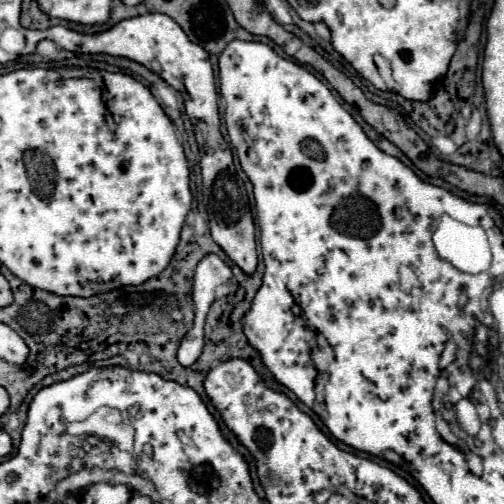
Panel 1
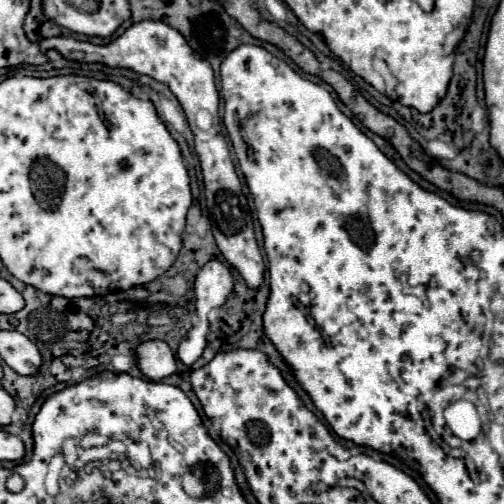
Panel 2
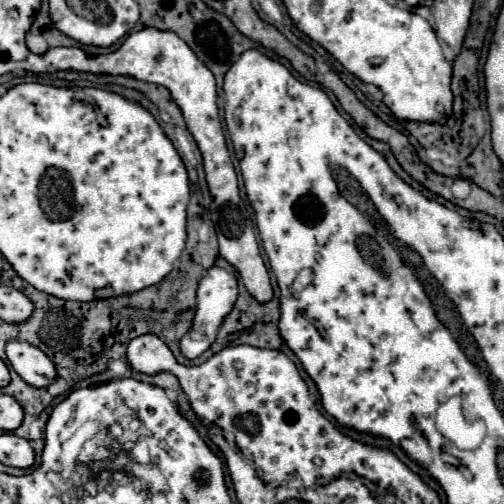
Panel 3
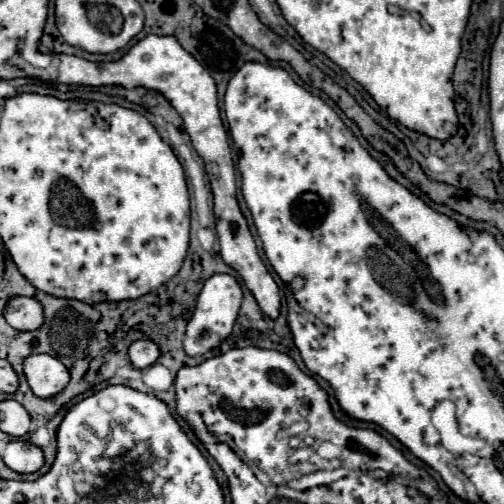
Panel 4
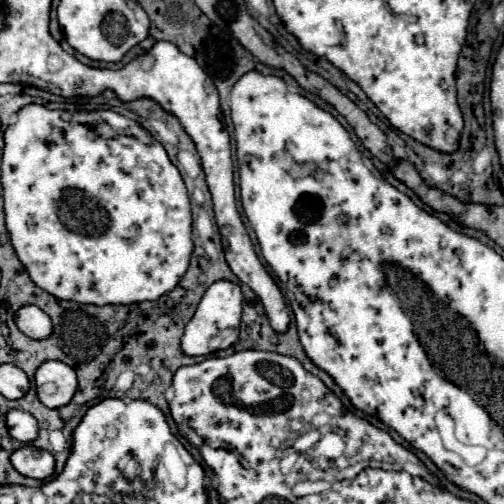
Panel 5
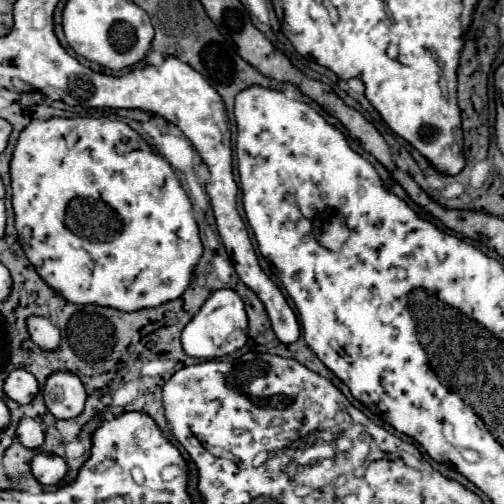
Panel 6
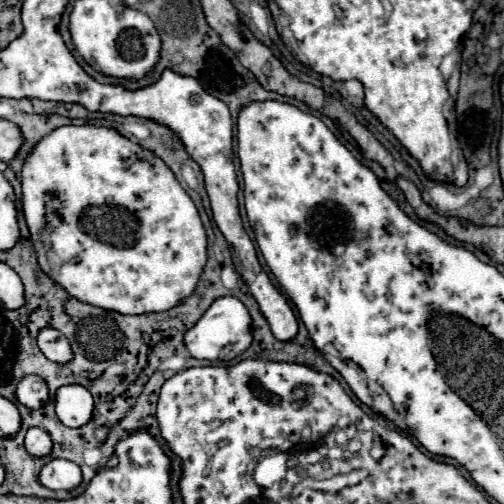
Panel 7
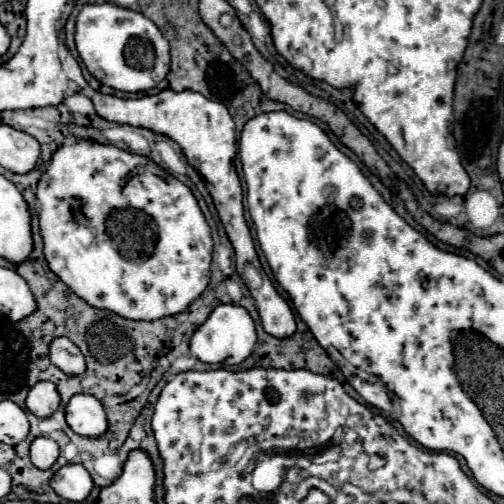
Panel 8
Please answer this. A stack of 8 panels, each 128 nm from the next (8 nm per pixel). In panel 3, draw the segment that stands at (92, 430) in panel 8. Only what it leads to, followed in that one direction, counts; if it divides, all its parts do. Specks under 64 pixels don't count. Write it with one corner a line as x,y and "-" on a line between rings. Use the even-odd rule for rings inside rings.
10,340
6,346
6,354
20,378
34,388
46,388
58,378
54,362
40,348
28,342

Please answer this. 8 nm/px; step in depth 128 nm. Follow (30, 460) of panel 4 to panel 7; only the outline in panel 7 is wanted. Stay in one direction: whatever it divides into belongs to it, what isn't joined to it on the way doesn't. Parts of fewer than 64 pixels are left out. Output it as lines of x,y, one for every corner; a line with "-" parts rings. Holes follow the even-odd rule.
56,458
42,468
40,482
50,490
74,490
82,484
82,470
70,460

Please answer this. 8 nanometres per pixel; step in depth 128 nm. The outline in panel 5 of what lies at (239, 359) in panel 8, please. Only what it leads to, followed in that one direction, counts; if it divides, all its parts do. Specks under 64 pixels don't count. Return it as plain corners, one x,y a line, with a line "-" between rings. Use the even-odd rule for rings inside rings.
220,280
208,286
202,296
192,320
186,324
182,336
182,350
186,356
206,356
218,350
230,348
240,334
240,316
242,316
242,290
238,284

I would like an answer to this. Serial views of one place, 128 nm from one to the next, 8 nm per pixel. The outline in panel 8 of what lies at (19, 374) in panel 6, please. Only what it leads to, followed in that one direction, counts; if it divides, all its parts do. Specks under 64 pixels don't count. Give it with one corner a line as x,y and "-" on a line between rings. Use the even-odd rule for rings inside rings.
40,382
40,384
30,388
28,398
26,398
26,406
32,414
46,418
58,410
60,400
62,398
60,398
60,394
52,382

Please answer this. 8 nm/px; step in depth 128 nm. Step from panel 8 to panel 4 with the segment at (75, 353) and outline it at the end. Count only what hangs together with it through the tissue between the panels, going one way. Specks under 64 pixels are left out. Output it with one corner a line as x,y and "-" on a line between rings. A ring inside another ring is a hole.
26,296
12,298
4,310
4,316
8,324
20,332
38,330
44,324
44,310
40,308
40,302

